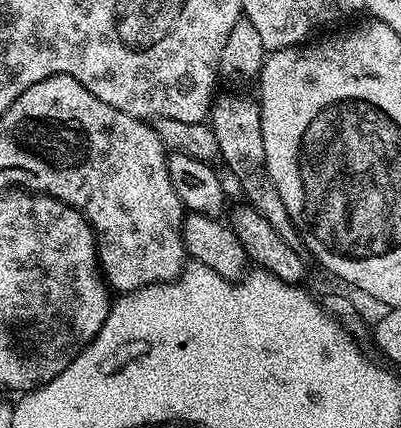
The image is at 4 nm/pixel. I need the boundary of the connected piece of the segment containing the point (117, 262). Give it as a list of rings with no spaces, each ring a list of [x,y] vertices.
[[[177,224],[175,236],[95,236],[95,241],[97,262],[104,281],[120,293],[176,279],[187,256],[183,248],[182,227]]]

